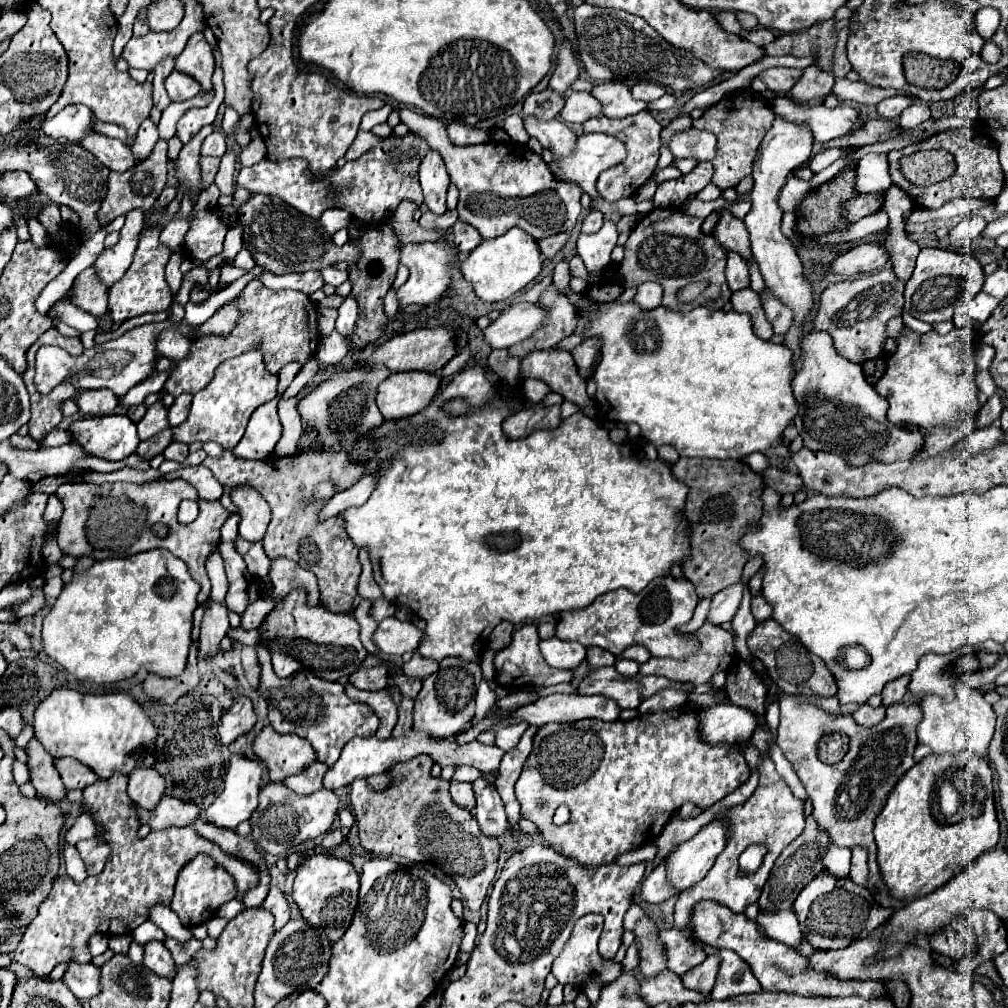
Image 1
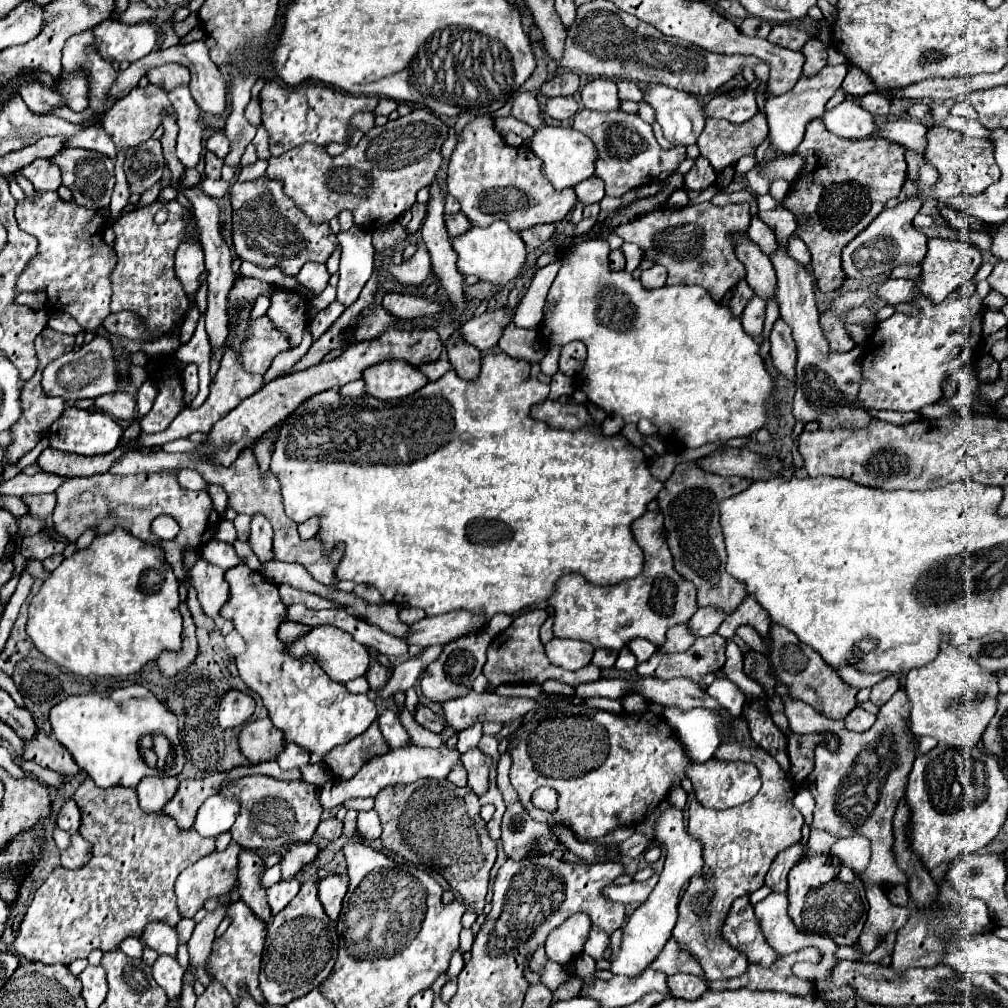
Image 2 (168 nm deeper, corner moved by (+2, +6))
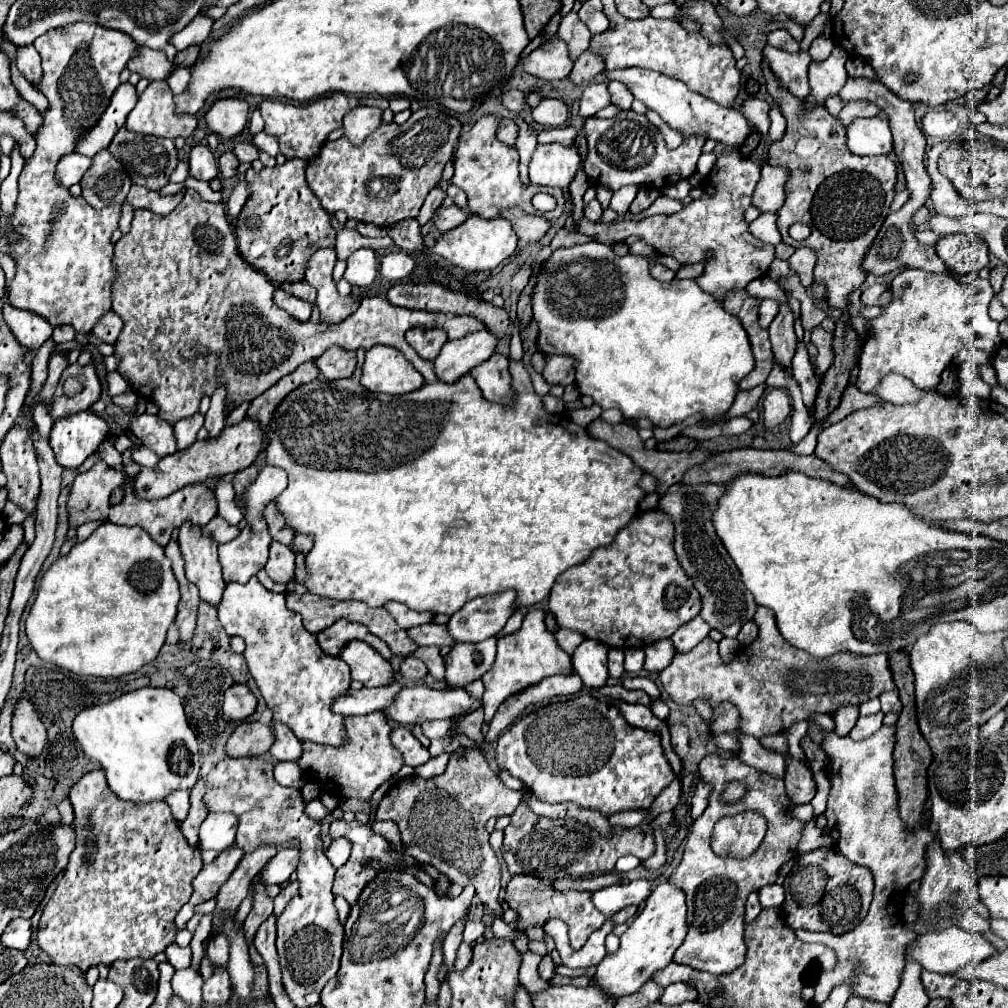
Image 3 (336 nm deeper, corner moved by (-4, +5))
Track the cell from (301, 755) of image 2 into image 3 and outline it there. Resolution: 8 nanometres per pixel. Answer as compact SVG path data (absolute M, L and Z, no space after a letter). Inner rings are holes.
M274 723L272 725L276 741L270 749L270 755L276 761L296 761L302 755L302 741L296 739L296 735L292 735L292 731L288 727L284 727L282 723Z

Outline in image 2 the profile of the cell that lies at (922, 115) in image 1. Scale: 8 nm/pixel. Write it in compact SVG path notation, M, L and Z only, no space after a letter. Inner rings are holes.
M914 104L914 106L908 110L908 114L910 114L912 118L920 120L920 122L926 122L926 120L932 118L932 110L930 110L930 106L926 106L926 104Z

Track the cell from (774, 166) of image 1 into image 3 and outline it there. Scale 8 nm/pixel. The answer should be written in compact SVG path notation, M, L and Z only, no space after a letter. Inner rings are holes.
M836 47L832 55L822 63L810 65L810 95L804 99L804 105L822 105L828 97L840 93L840 87L848 81L848 73L844 69L846 51Z

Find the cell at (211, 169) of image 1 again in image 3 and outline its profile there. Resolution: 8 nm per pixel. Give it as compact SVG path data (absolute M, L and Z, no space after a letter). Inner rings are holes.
M232 151L222 153L222 157L218 159L218 171L220 171L220 177L226 177L226 179L234 177L236 167L238 167L238 159L236 159L236 155L234 155Z

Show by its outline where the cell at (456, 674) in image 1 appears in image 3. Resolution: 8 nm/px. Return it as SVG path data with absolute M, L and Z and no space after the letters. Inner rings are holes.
M488 637L480 643L456 643L444 657L446 685L450 689L466 687L480 679L494 663L496 637Z

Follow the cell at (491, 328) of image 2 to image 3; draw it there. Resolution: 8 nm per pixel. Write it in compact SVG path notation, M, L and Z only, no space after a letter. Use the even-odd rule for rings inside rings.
M474 331L456 341L446 341L440 355L434 359L434 371L438 379L446 383L454 383L462 375L466 375L472 367L486 361L494 349L498 339L490 331Z

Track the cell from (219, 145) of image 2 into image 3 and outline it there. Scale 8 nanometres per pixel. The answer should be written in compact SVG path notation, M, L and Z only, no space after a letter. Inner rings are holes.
M242 141L234 145L234 155L238 157L238 161L246 161L246 163L258 159L256 147L252 147L252 145L248 145L248 143L242 143Z

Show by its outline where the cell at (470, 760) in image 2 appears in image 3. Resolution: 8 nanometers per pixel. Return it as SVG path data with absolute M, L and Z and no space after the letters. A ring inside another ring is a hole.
M476 709L472 715L466 717L458 717L452 721L452 727L456 727L454 735L466 735L476 743L476 749L484 751L486 741L484 741L484 733L482 733L482 723L484 723L484 715L482 709Z

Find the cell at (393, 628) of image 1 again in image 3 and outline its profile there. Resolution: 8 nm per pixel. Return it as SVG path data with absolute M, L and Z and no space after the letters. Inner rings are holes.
M504 591L468 601L448 619L448 633L456 643L478 643L496 635L514 613L514 597L512 591Z

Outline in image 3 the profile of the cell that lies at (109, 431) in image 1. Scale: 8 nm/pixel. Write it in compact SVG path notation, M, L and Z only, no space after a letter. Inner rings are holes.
M80 411L72 417L56 419L52 433L50 433L50 447L54 449L56 461L62 467L76 469L80 467L86 457L94 455L100 443L110 435L106 419L90 413Z

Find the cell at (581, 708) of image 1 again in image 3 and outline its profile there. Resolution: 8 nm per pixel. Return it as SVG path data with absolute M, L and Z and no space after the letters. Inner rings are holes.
M414 685L414 687L404 687L398 693L394 705L388 707L384 713L398 723L412 723L414 725L414 723L422 723L428 719L454 719L454 717L460 717L464 713L476 711L476 707L482 707L482 699L472 697L466 689L438 691L438 689L430 689L424 685Z

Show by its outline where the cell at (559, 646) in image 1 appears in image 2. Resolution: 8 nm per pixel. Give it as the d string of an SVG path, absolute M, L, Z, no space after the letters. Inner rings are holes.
M554 638L550 644L546 644L546 654L550 662L554 662L556 666L574 672L590 664L594 648L582 640Z

